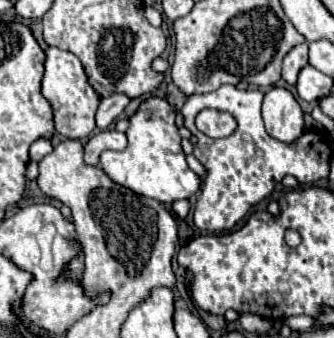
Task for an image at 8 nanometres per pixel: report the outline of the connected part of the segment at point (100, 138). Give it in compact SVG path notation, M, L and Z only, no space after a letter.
M102 130L94 134L88 144L84 146L84 162L96 166L98 158L104 150L124 150L126 148L126 134L118 130Z

